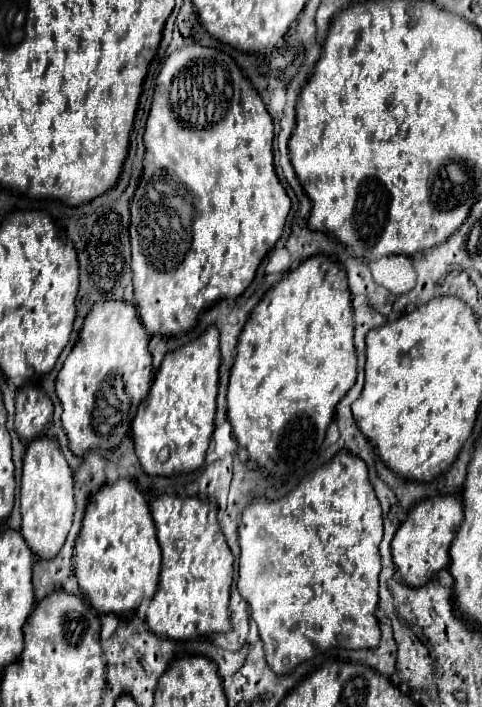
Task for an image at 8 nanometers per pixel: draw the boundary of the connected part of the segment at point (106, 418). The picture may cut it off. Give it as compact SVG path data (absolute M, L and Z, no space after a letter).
M100 303L84 319L80 337L56 379L56 393L64 407L62 423L74 455L80 457L90 449L114 451L128 435L136 409L152 385L148 341L150 335L130 303Z

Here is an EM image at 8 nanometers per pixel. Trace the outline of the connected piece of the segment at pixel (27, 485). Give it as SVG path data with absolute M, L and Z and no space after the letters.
M40 437L36 443L30 443L24 455L24 471L22 471L22 537L30 551L40 559L52 559L62 549L66 535L74 517L74 483L72 471L64 455L60 453L60 445L52 437Z

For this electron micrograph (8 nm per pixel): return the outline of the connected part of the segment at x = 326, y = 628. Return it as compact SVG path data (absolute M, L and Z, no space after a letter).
M342 451L338 453L330 463L322 465L318 471L314 471L310 477L302 479L294 493L288 493L282 499L266 501L266 499L254 499L242 513L242 523L238 527L238 541L240 541L240 563L238 563L238 589L240 595L250 605L250 615L258 625L260 639L264 643L266 661L268 667L276 673L292 673L300 663L312 659L318 651L326 651L332 647L344 647L344 649L376 649L380 643L380 629L376 619L376 605L378 605L378 575L380 575L380 553L378 545L382 539L382 509L376 499L376 493L368 481L368 469L362 459Z

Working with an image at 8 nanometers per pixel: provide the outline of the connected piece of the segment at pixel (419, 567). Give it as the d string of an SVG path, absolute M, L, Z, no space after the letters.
M454 495L432 497L420 501L406 517L406 521L398 527L392 539L392 559L400 579L408 587L420 587L436 577L440 569L446 569L450 563L450 543L462 523L462 503Z

